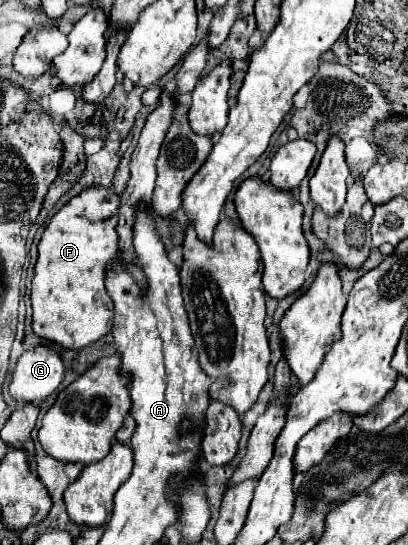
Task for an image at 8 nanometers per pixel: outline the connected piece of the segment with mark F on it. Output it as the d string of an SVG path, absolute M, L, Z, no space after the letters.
M91 186L85 192L73 196L49 222L39 240L39 258L35 264L35 276L31 286L33 304L33 332L39 338L59 344L61 348L81 350L83 346L103 338L111 330L113 302L105 290L105 268L115 258L117 234L115 222L119 210L119 196L111 188Z

